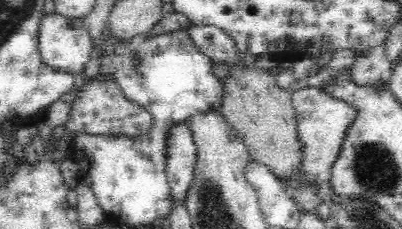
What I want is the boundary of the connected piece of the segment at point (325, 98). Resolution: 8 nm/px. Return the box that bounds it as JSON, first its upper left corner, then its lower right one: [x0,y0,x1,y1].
[290,86,358,181]

